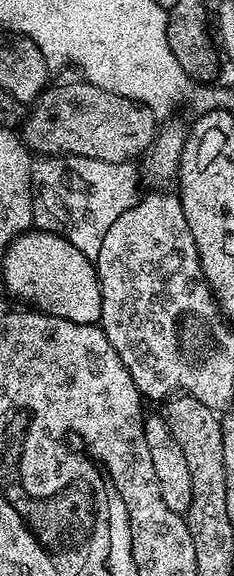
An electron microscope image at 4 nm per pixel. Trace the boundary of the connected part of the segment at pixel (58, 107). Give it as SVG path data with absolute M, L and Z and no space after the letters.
M79 81L80 83L64 83L61 87L55 87L55 85L49 86L45 89L39 96L37 96L35 102L31 104L30 110L27 112L26 118L22 124L22 138L29 148L33 152L38 152L41 156L48 157L61 157L60 155L70 155L69 157L80 156L82 158L92 158L97 159L102 162L110 163L126 163L135 160L135 155L143 156L145 152L151 148L153 141L156 140L158 134L158 126L156 127L156 122L158 122L158 116L153 110L153 108L145 107L143 103L135 103L132 99L127 99L122 97L118 93L110 93L106 89L102 89L98 85L89 83L87 81Z

